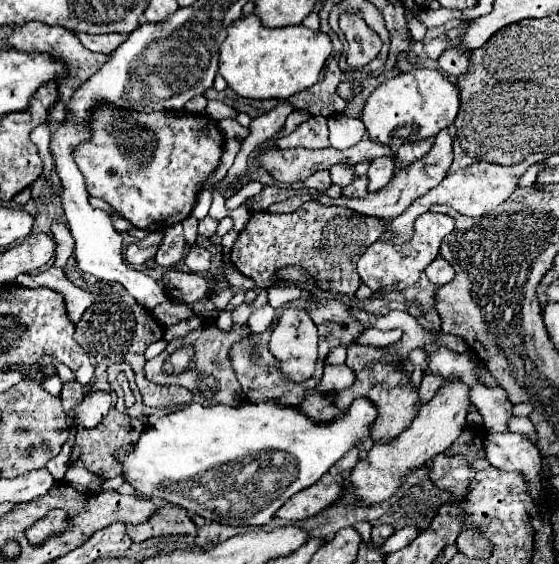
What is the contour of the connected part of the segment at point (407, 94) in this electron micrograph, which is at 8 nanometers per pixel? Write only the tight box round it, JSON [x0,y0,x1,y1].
[359,68,461,150]

